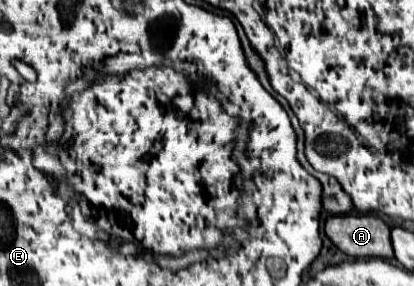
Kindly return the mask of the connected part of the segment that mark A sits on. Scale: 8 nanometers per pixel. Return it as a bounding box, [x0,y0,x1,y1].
[326,215,394,259]

